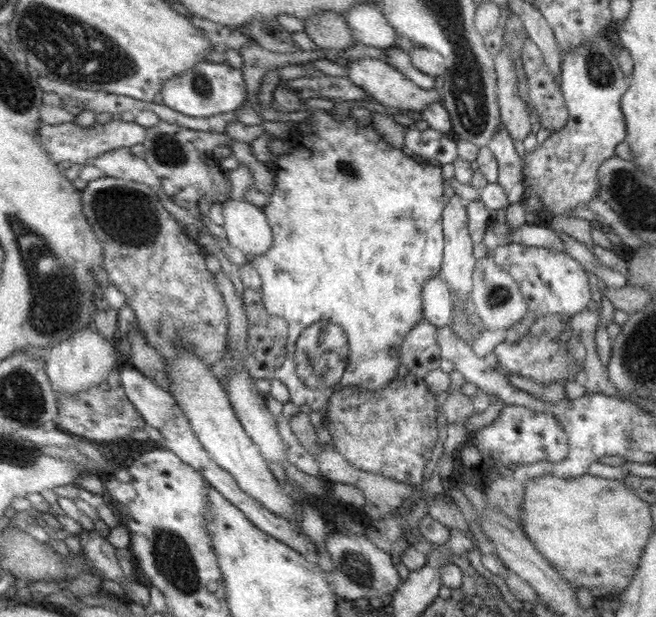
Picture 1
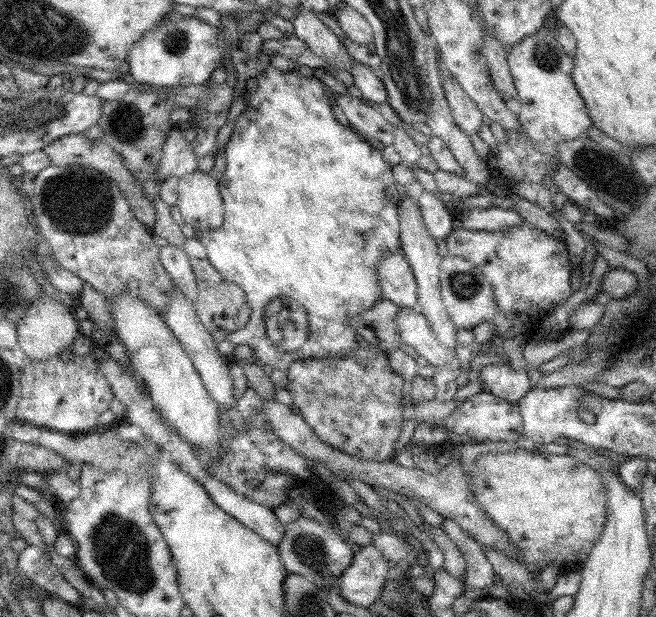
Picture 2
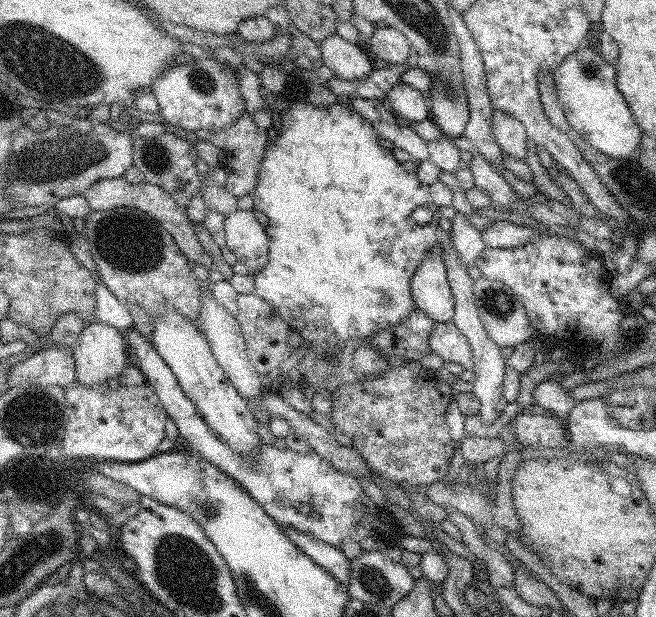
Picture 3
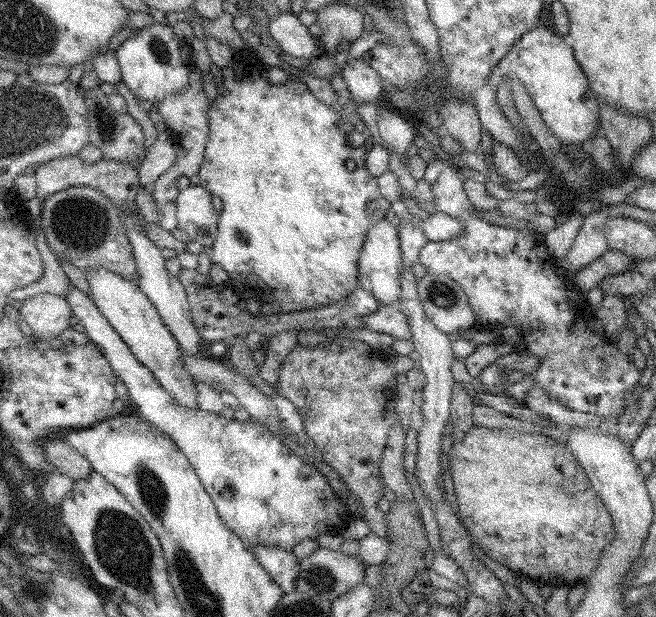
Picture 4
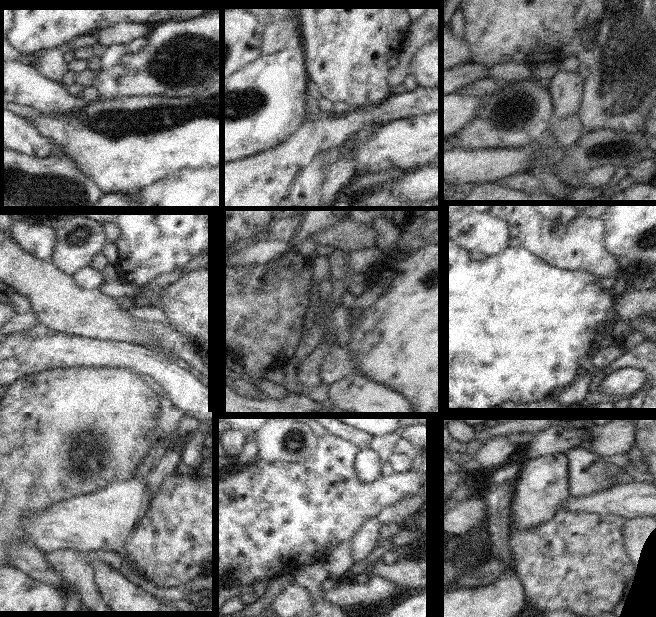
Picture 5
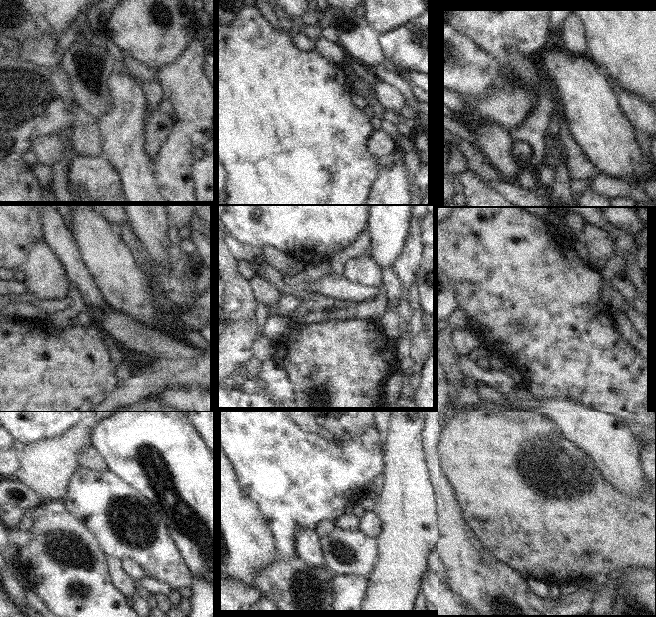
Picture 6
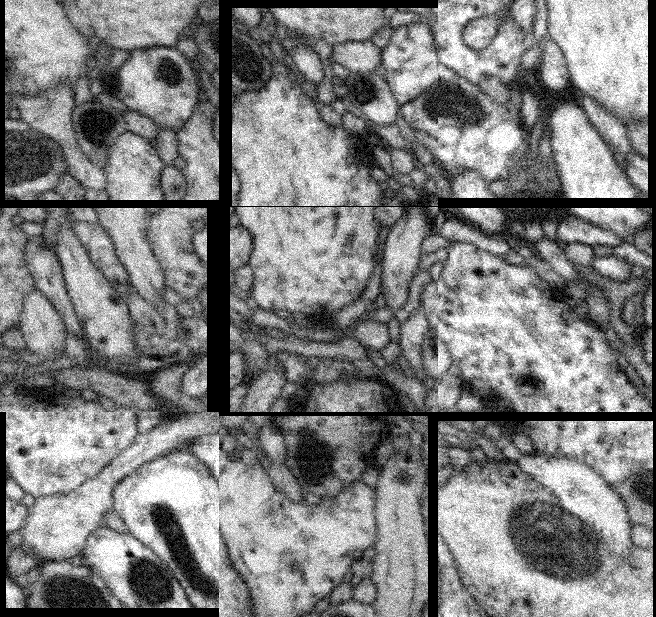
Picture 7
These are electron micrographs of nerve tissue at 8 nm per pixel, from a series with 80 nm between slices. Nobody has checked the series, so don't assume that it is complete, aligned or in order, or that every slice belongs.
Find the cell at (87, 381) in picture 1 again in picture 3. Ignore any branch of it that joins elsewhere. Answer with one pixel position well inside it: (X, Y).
(101, 353)

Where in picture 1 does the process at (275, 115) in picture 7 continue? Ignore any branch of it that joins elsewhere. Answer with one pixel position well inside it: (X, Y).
(363, 239)

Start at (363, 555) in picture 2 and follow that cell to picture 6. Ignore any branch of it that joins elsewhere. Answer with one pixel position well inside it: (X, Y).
(349, 590)

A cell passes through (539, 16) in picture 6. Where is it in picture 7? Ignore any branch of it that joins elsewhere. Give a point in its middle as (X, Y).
(503, 58)

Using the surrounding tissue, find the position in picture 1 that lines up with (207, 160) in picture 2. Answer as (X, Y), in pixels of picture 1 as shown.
(248, 187)

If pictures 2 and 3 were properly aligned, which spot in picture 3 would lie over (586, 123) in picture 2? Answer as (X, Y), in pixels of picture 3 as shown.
(627, 136)

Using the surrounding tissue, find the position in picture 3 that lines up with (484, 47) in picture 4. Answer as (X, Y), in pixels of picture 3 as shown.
(529, 73)

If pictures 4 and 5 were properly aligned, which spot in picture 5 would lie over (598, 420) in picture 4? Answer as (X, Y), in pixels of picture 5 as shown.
(135, 527)

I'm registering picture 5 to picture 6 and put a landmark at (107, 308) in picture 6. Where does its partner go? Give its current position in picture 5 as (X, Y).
(396, 116)

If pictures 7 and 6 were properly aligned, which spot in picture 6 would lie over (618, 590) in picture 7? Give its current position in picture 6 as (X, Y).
(621, 512)

